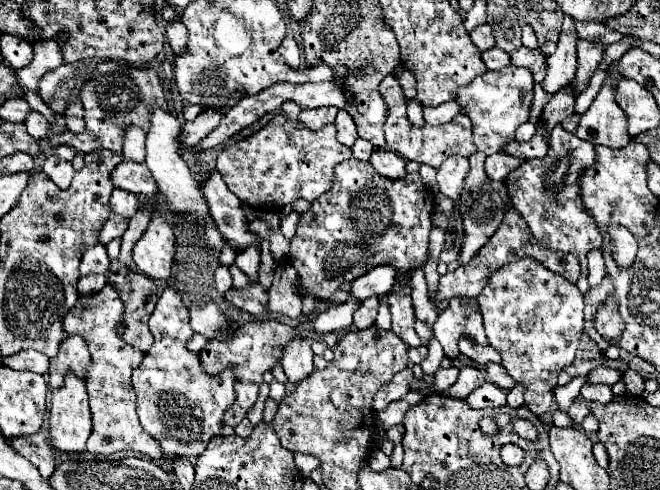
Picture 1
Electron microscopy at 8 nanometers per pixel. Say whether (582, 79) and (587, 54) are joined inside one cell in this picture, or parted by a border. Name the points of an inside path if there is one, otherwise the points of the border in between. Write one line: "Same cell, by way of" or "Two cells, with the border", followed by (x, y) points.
Same cell, by way of (587, 67)

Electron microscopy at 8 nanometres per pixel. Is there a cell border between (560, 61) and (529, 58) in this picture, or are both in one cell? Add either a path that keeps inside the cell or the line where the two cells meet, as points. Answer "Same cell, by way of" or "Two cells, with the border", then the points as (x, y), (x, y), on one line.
Two cells, with the border (542, 86), (544, 84), (544, 79), (546, 78), (548, 68), (547, 56)

